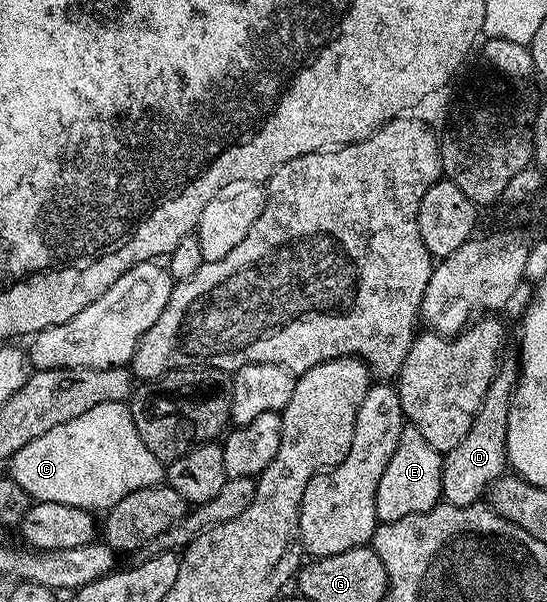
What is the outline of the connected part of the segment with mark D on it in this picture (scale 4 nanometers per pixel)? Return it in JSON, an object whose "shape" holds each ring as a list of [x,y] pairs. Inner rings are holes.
{"shape":[[[506,357],[500,363],[497,375],[493,378],[491,388],[487,388],[487,396],[471,424],[471,432],[463,436],[460,444],[455,444],[448,454],[444,455],[441,463],[441,496],[450,506],[475,506],[486,497],[487,491],[498,478],[507,470],[507,416],[509,405],[513,399],[513,390],[517,386],[519,377],[519,362],[516,357]]]}

